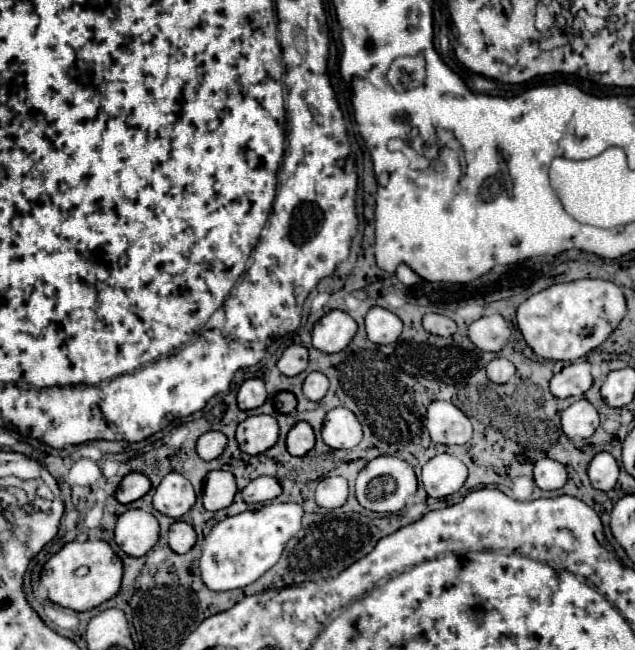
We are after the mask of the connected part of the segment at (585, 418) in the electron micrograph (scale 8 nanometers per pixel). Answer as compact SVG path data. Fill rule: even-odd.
M578 400L562 412L562 430L568 438L590 438L598 424L598 412L588 400Z

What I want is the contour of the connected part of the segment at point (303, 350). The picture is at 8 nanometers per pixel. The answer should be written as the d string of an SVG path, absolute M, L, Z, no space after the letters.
M288 346L278 360L278 370L284 376L298 376L308 366L308 348L306 346Z

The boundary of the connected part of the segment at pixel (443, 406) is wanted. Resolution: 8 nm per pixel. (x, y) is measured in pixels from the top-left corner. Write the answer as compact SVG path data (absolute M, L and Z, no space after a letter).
M432 402L423 423L436 444L466 444L472 438L472 422L450 402Z

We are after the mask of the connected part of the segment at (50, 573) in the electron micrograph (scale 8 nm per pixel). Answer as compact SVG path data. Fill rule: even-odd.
M86 540L86 542L70 542L60 552L56 552L42 570L42 584L48 590L48 598L64 608L84 612L100 606L102 602L114 598L120 590L122 582L122 560L116 556L112 546L104 540ZM88 566L90 574L80 578L76 576L76 568Z

